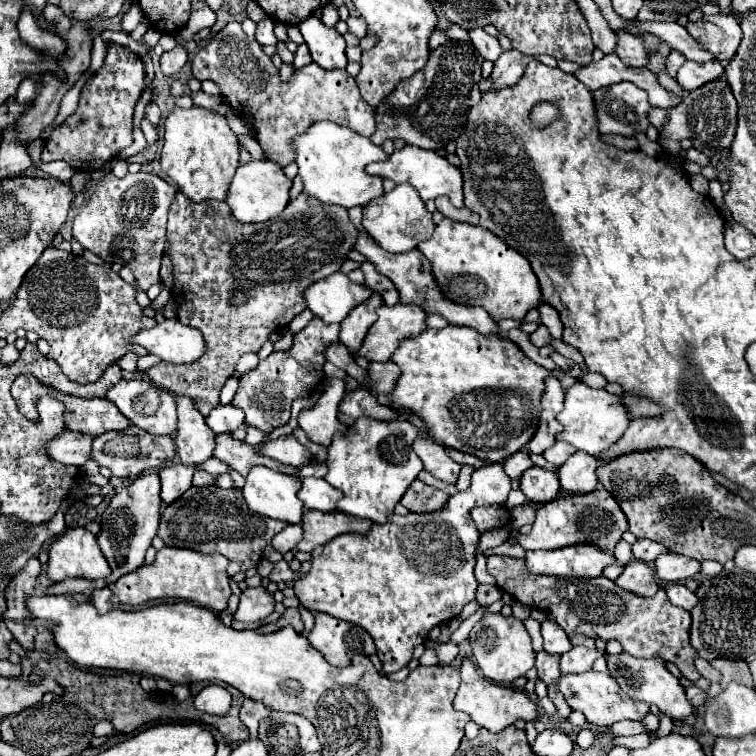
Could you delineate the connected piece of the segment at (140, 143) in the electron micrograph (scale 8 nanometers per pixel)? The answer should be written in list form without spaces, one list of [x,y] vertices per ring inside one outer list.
[[[133,127],[133,143],[127,147],[127,149],[123,149],[117,157],[119,159],[125,159],[125,157],[131,157],[131,155],[137,155],[139,151],[143,151],[145,149],[145,137],[143,137],[143,133],[141,133],[141,129],[139,127]]]

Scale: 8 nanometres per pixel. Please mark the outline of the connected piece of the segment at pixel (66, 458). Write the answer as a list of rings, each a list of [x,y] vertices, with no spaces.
[[[65,429],[61,435],[57,435],[53,441],[47,443],[47,451],[55,461],[61,461],[65,465],[83,467],[87,461],[91,461],[91,443],[93,439]]]

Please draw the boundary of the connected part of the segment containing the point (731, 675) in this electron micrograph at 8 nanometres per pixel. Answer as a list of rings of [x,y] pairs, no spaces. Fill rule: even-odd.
[[[715,659],[711,661],[711,665],[721,671],[723,679],[721,679],[721,687],[725,689],[729,685],[729,681],[737,681],[743,683],[745,687],[753,687],[753,679],[749,673],[749,665],[745,661],[729,661],[729,659]]]

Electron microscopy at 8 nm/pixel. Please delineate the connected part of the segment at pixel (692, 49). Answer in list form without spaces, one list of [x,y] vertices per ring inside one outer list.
[[[633,21],[633,25],[629,29],[635,31],[635,33],[647,31],[647,33],[657,35],[659,39],[669,43],[671,49],[681,51],[691,61],[705,63],[705,61],[715,59],[715,57],[711,57],[711,51],[707,51],[707,49],[703,49],[703,45],[695,43],[695,39],[687,33],[687,29],[681,27],[675,21],[671,21],[671,23],[655,23],[655,21],[653,23],[641,23],[641,21]]]

